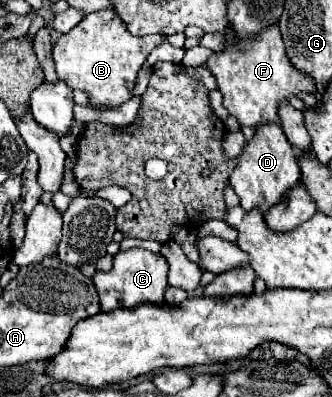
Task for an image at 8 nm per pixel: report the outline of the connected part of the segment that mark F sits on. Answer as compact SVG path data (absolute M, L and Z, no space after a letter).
M276 24L268 26L268 30L260 30L260 34L256 34L256 38L248 38L248 42L244 42L244 38L236 38L234 44L212 54L206 68L218 82L226 110L236 116L242 126L256 128L266 122L278 122L278 106L282 100L298 96L300 92L310 94L316 90L312 78L308 78L308 74L300 74L300 70L296 70L288 60Z

